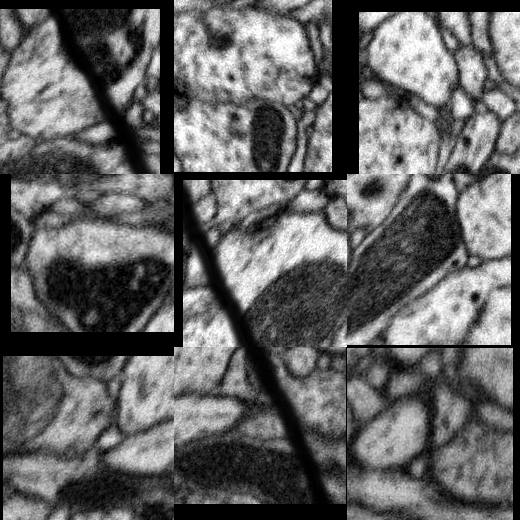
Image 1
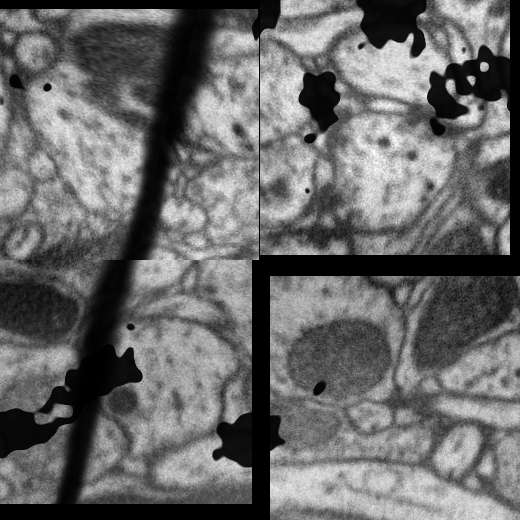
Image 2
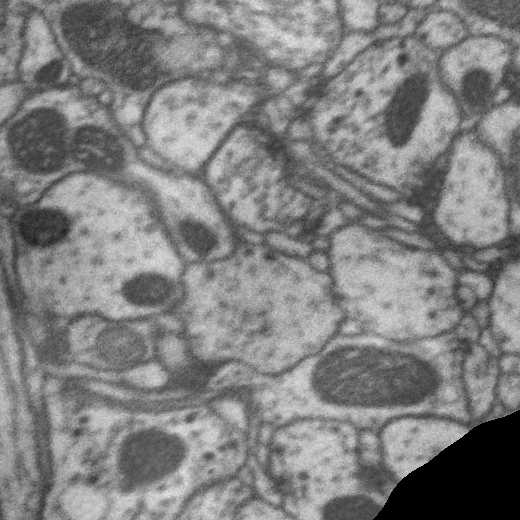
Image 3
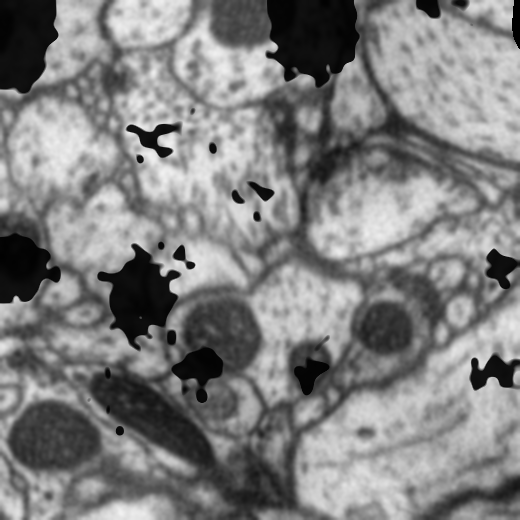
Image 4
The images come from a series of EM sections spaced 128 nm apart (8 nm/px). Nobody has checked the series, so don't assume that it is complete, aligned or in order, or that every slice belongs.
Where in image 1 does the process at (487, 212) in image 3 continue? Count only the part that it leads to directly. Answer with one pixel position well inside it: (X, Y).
(406, 50)

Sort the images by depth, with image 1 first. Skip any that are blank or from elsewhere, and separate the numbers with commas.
1, 2, 3, 4

